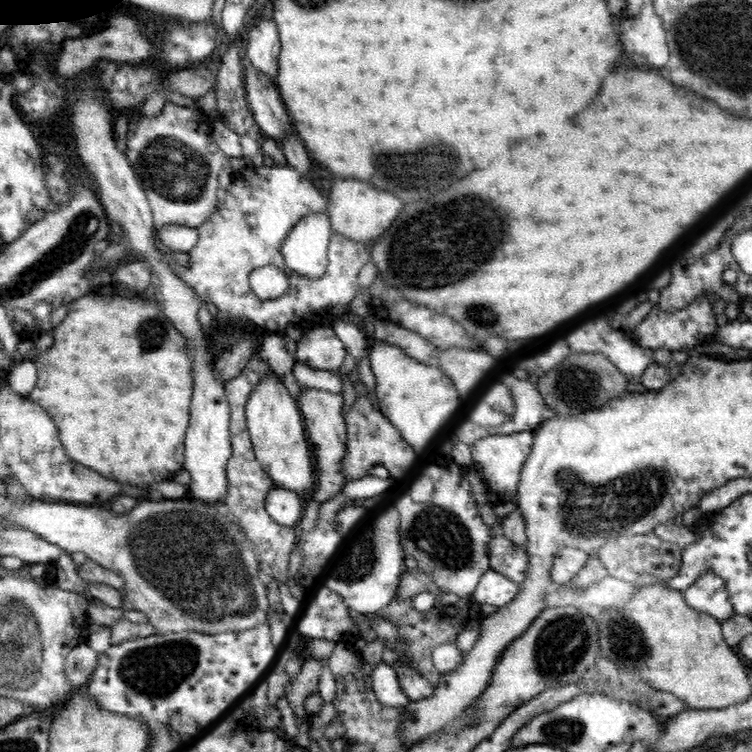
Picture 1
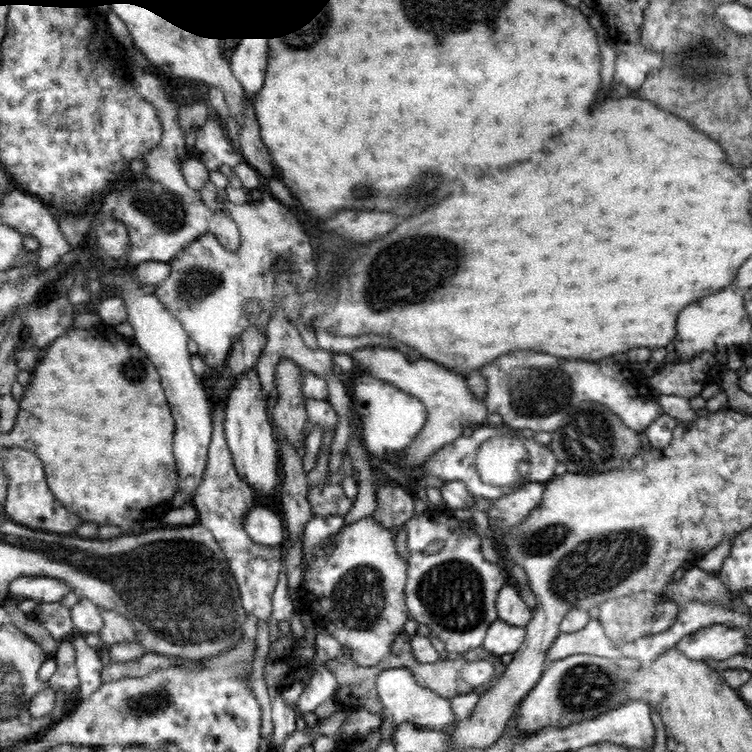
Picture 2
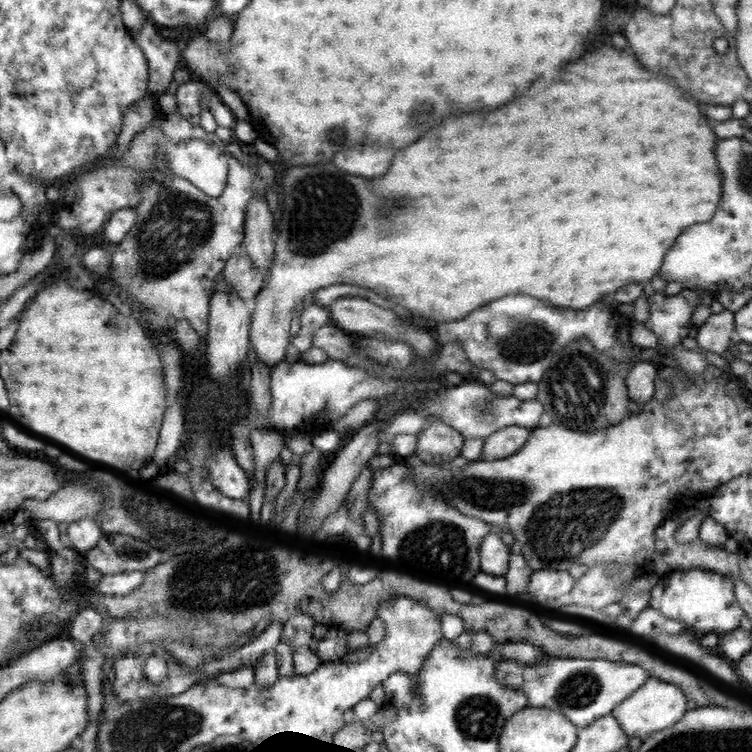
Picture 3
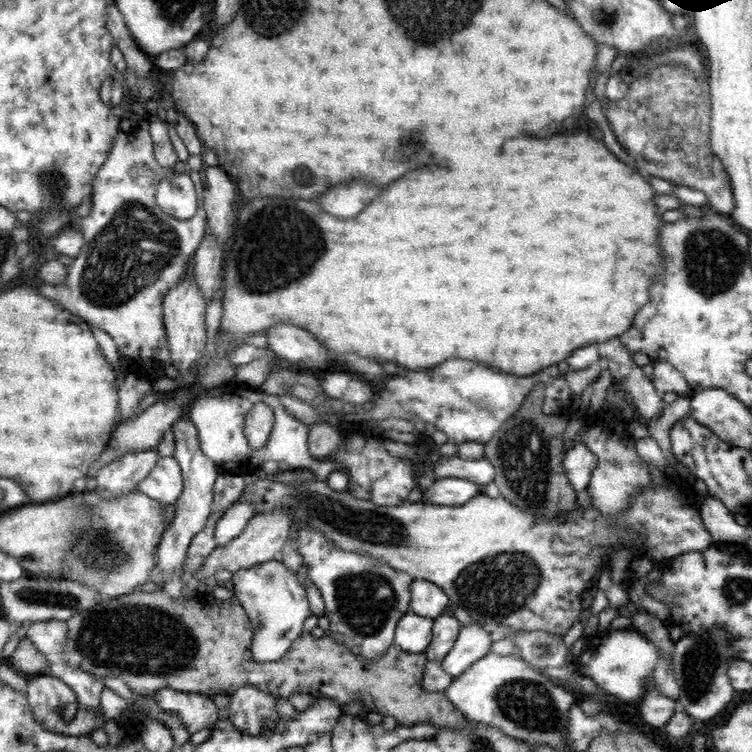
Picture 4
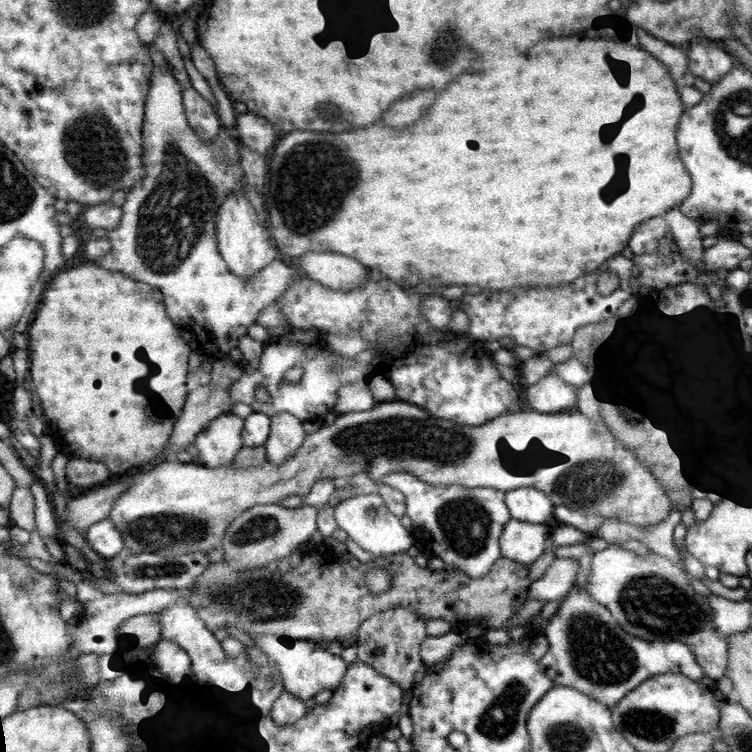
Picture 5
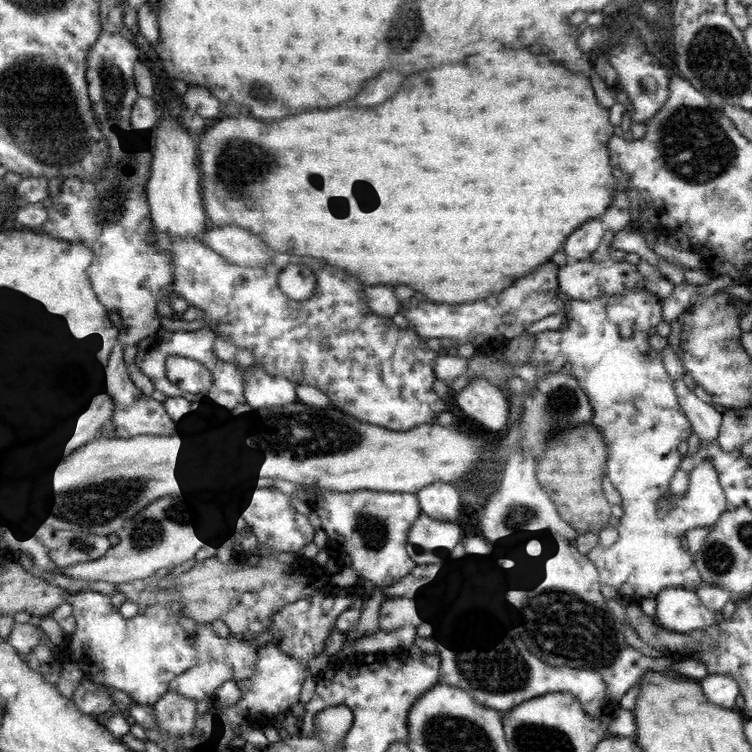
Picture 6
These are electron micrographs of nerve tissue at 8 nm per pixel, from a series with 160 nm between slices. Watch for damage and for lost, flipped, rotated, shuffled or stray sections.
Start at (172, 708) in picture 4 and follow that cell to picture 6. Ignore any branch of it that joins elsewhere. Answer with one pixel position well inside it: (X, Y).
(200, 683)

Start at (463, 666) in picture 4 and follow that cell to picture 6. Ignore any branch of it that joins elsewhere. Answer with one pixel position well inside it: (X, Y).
(393, 614)

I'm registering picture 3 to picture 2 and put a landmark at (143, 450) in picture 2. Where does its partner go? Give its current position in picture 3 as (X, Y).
(125, 405)

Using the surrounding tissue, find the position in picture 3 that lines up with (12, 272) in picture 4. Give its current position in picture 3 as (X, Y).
(47, 269)

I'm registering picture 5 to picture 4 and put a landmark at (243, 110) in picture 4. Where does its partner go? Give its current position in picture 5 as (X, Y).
(272, 56)

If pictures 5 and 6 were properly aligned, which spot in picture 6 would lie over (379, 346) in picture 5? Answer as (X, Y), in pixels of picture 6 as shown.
(307, 339)

